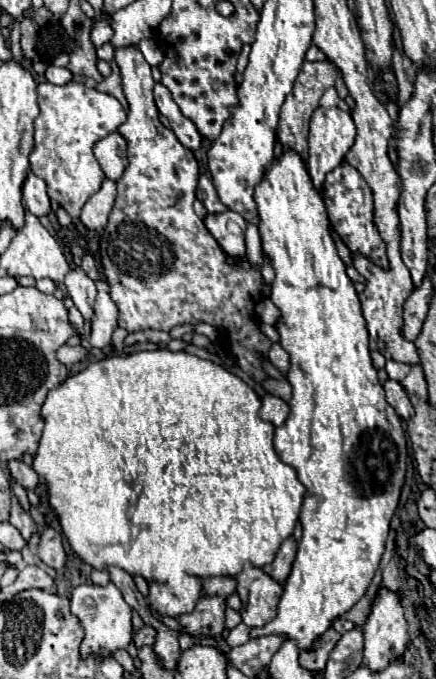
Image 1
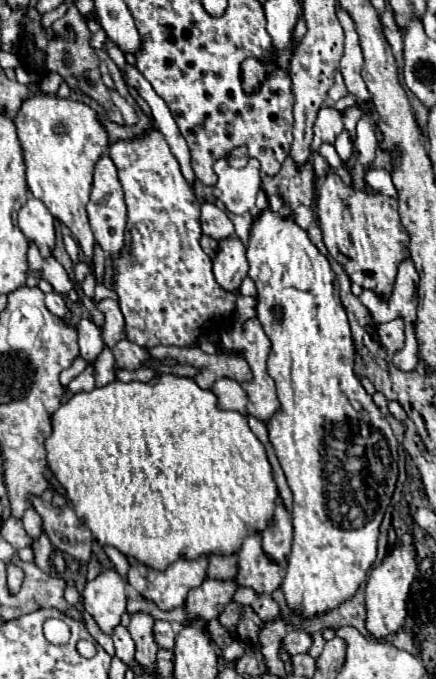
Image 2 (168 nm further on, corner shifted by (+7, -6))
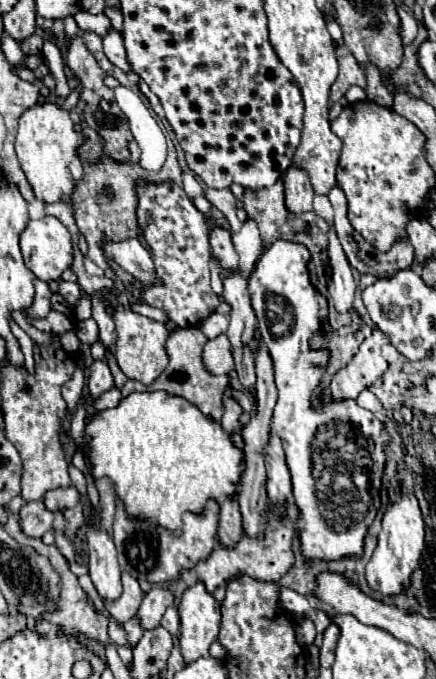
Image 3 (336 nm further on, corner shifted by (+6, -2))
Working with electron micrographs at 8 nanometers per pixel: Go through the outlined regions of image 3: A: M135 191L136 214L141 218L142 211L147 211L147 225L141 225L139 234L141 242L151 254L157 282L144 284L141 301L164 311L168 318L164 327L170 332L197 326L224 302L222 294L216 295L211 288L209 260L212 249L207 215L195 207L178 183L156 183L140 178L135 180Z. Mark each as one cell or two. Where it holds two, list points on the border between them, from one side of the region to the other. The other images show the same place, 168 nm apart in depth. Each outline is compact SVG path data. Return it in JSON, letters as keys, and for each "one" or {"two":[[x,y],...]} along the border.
{"A":"one"}

